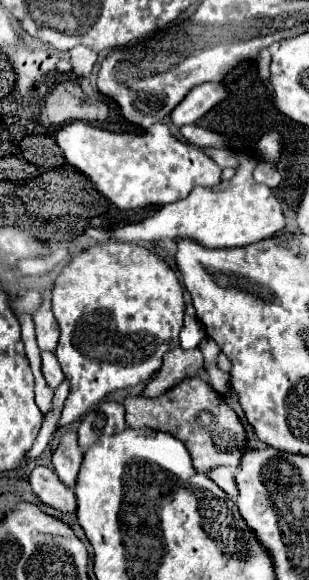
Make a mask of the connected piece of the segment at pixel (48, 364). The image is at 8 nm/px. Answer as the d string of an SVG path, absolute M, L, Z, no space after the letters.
M40 352L40 356L42 356L42 374L46 378L46 384L52 390L56 390L58 384L64 380L64 372L58 364L58 358L54 352Z

